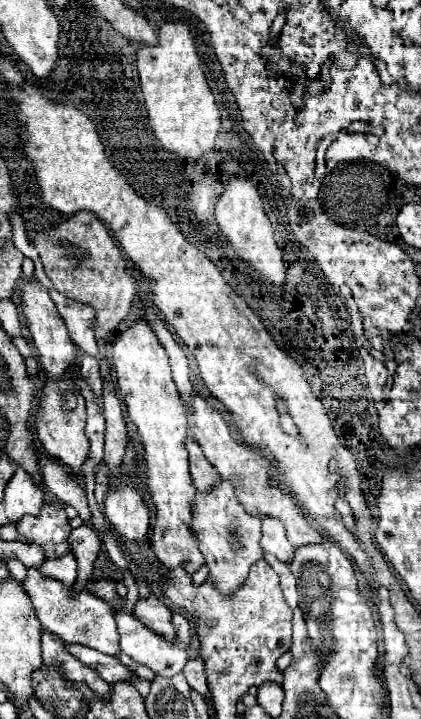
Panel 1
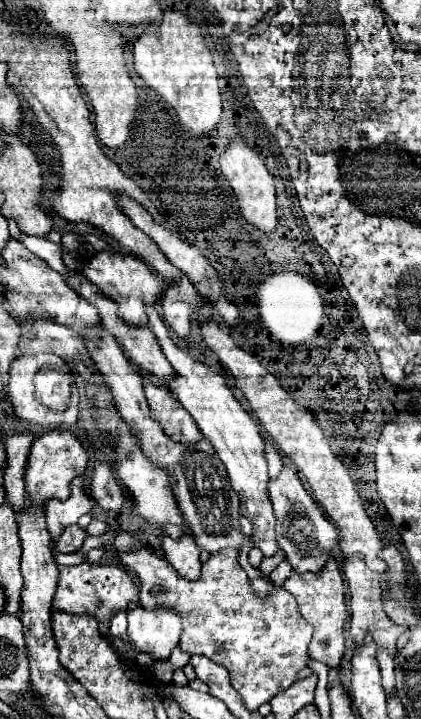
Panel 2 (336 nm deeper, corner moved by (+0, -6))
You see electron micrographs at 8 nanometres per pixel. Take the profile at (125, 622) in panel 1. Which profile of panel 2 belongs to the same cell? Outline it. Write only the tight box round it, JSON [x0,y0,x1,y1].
[129,606,181,660]

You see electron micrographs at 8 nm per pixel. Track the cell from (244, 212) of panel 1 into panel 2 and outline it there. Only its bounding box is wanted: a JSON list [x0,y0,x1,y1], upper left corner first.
[221,140,277,232]

